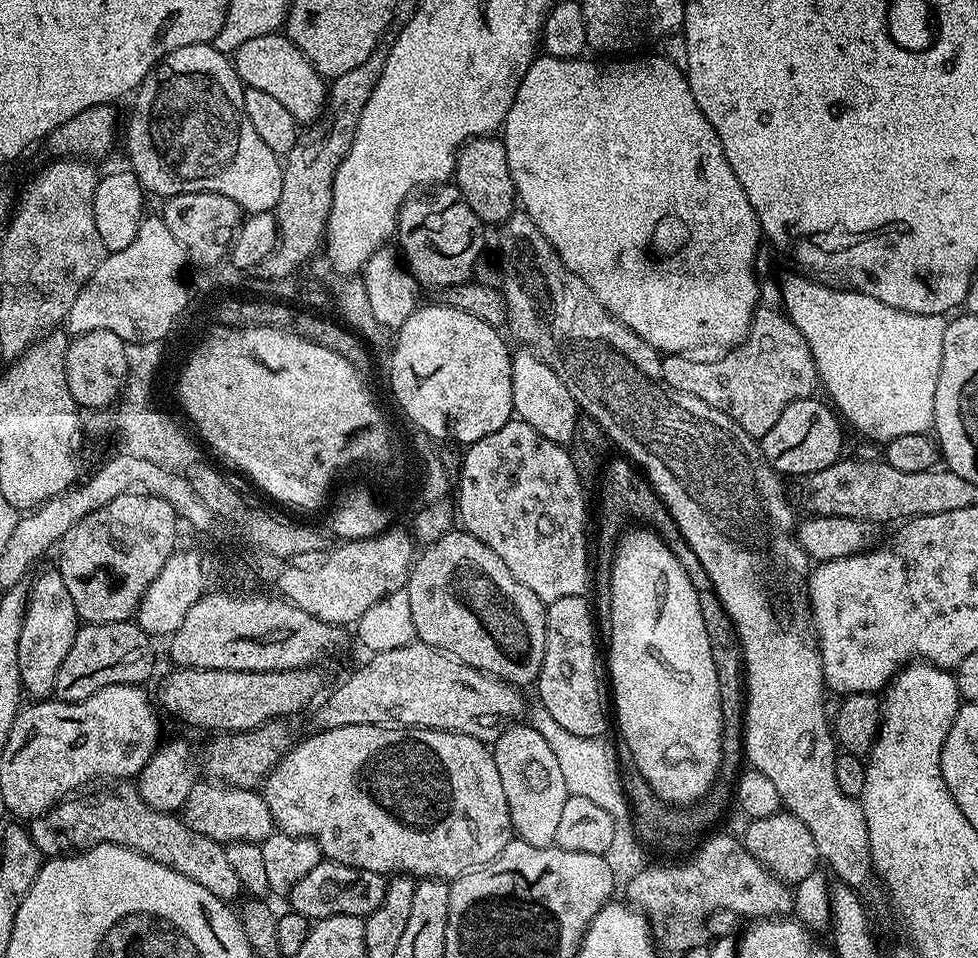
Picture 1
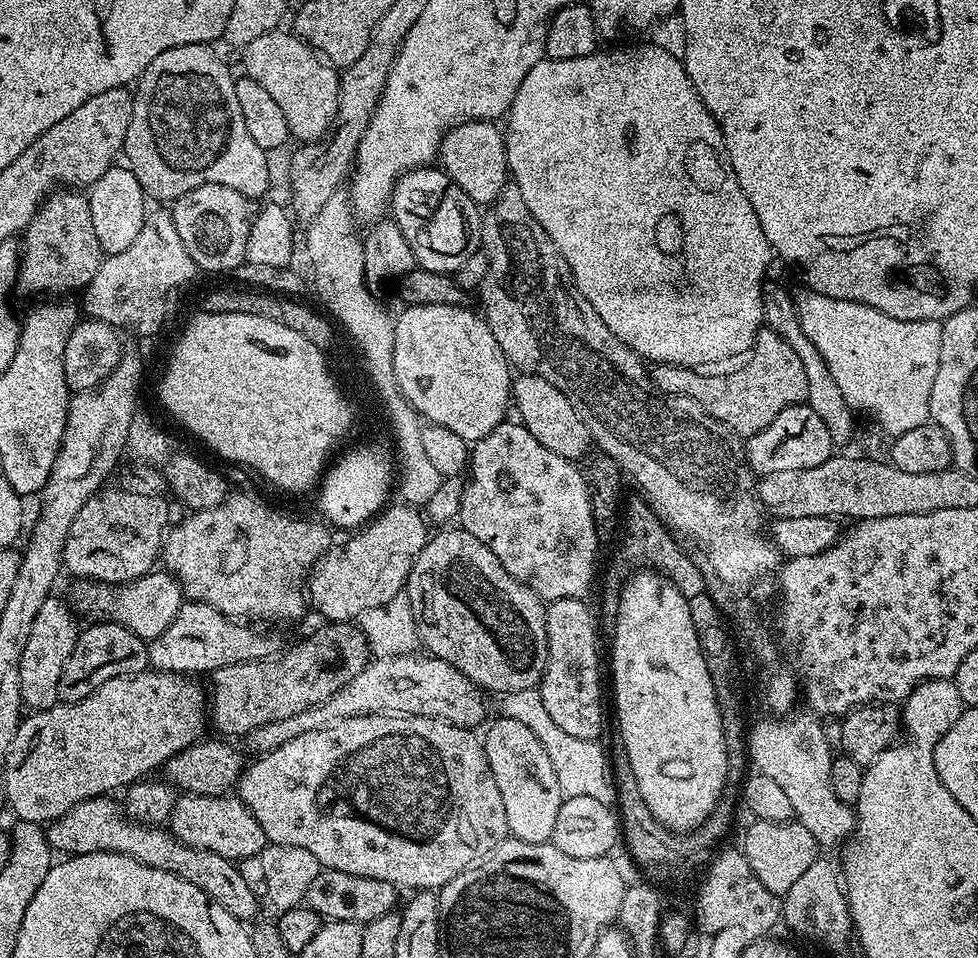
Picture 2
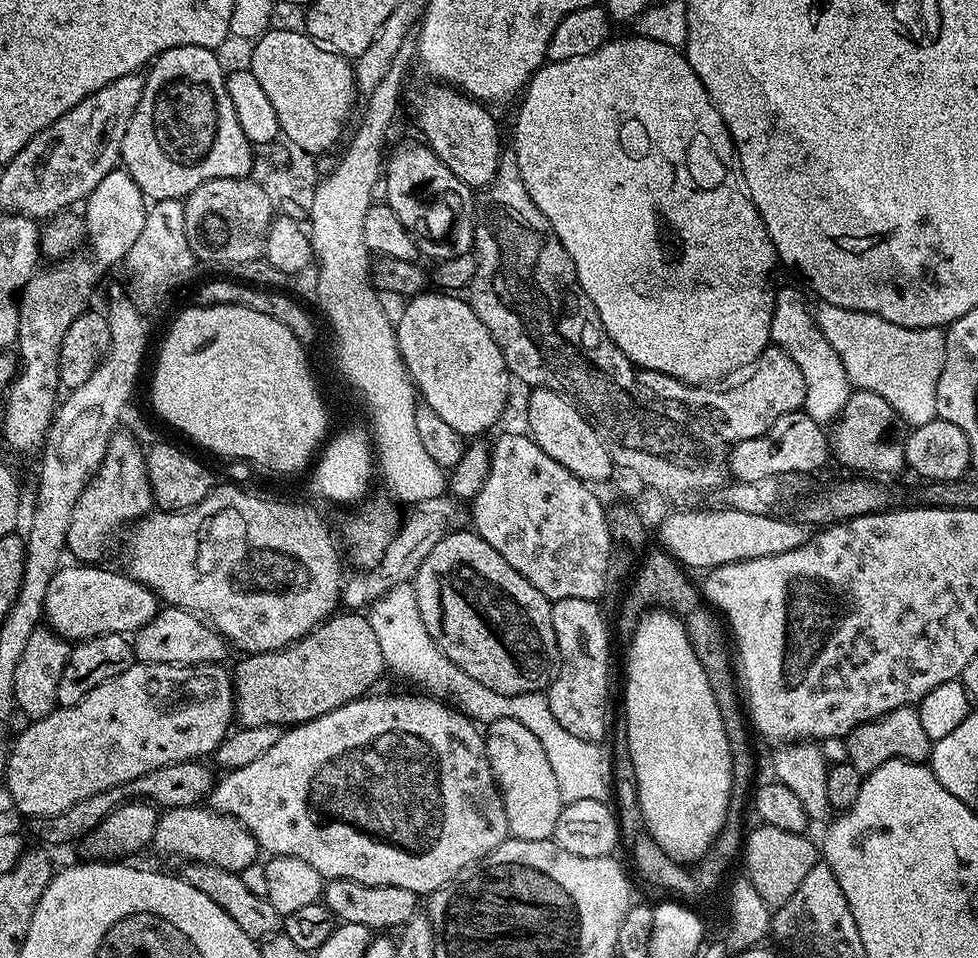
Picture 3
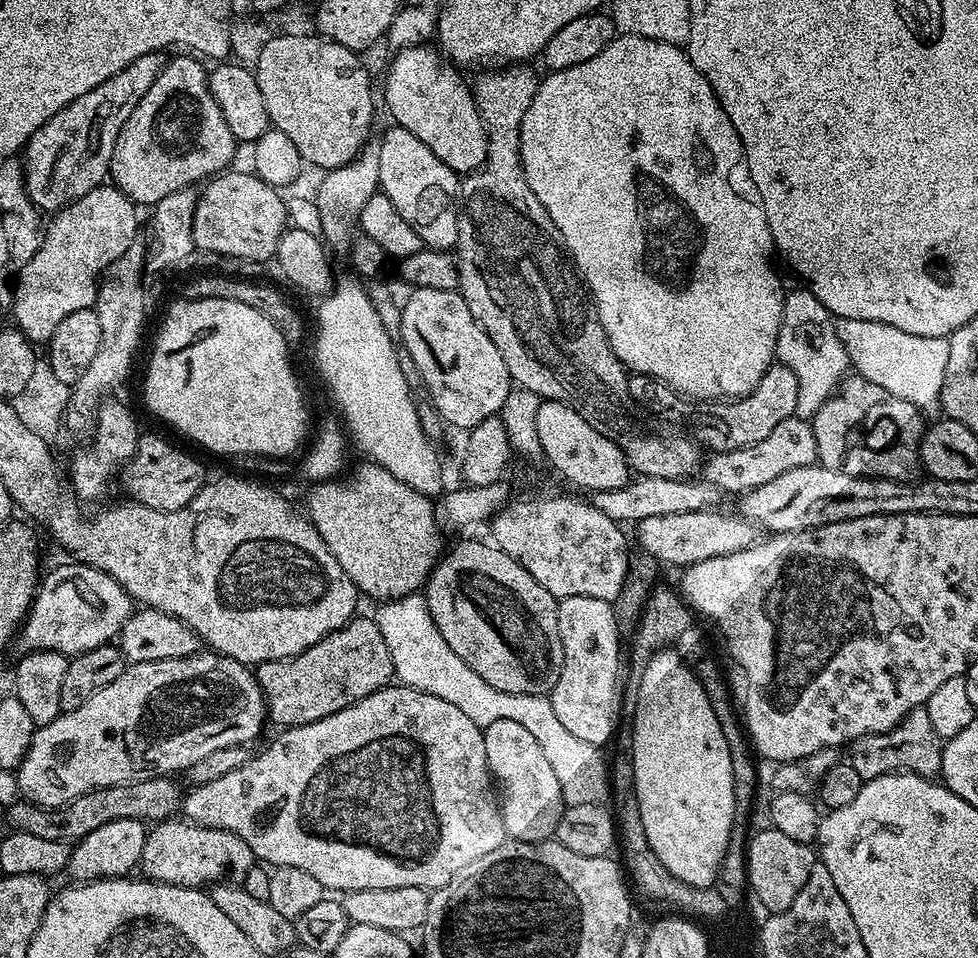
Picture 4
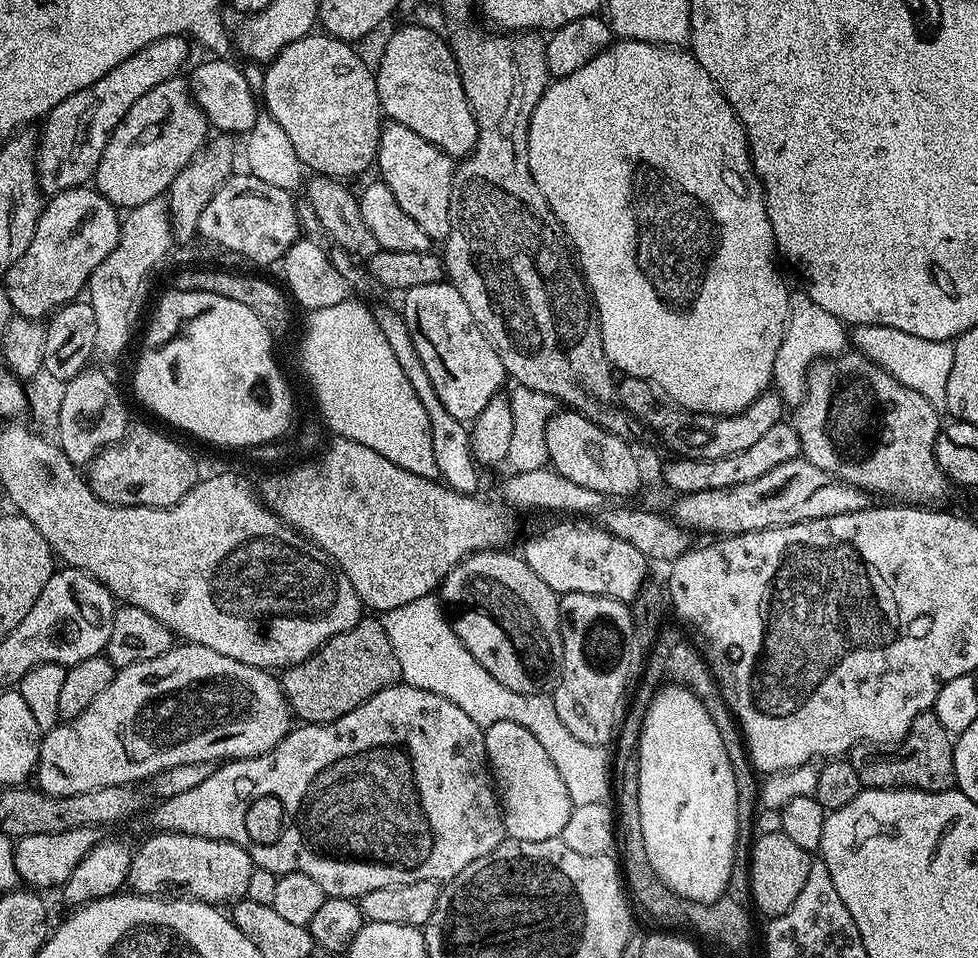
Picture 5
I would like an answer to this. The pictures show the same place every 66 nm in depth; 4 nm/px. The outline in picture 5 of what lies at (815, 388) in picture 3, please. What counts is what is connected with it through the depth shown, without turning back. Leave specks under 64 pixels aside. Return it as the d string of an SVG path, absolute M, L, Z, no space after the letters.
M793 291L789 295L788 321L785 324L782 346L774 358L772 371L773 387L787 409L794 410L805 397L807 372L812 365L817 360L841 355L847 346L848 330L843 321L830 314L828 310L822 310L822 306L814 302L807 291Z

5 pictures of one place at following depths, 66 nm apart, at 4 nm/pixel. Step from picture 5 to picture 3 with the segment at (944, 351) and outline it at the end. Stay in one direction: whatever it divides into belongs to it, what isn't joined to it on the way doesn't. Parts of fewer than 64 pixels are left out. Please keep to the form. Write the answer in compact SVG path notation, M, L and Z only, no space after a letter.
M823 302L817 305L816 324L842 360L853 389L886 398L905 425L937 419L936 387L944 365L944 328L894 326L894 322L874 314L842 310L842 306Z

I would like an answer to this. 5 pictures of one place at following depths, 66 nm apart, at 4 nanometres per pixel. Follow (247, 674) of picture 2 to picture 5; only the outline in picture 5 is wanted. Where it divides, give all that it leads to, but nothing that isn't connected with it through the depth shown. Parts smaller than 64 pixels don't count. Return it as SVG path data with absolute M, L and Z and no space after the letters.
M362 618L350 630L330 638L301 664L283 669L279 677L293 717L300 719L301 716L304 724L329 724L342 718L400 679L398 654L394 654L394 646L390 646L390 638L386 638L383 623L368 618Z

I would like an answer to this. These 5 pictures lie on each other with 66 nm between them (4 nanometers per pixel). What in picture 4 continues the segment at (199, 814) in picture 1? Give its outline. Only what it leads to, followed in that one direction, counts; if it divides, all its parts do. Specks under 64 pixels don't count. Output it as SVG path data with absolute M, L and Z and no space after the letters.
M173 818L153 823L148 828L138 868L147 879L158 884L203 889L225 878L232 882L243 881L256 863L256 855L238 834L221 828L207 828L184 818Z

